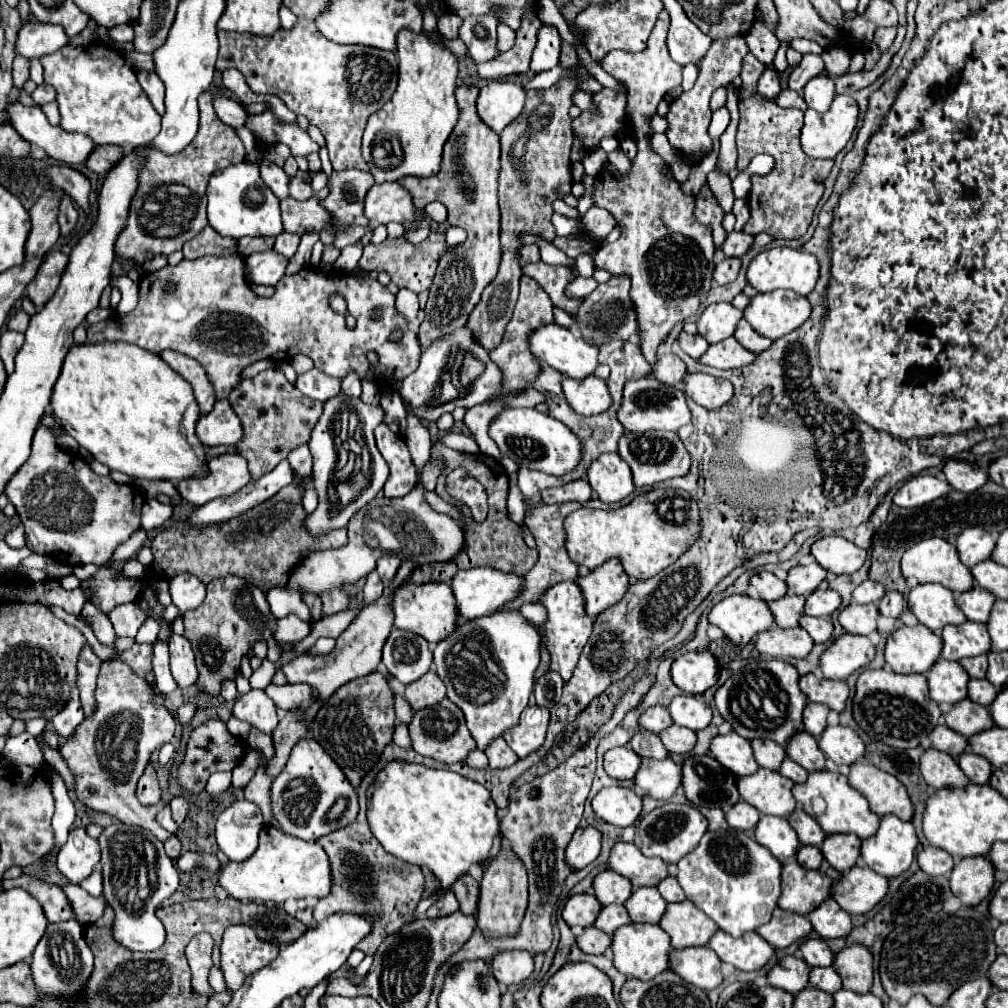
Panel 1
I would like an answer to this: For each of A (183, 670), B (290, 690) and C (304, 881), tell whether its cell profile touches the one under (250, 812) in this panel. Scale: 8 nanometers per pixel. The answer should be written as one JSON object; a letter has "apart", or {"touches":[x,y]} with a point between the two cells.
{"A":"apart","B":"apart","C":{"touches":[254,850]}}

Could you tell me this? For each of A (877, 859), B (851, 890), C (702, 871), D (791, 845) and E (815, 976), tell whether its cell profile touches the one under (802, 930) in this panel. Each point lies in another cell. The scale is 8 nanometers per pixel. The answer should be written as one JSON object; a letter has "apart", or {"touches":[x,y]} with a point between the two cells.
{"A":"apart","B":"apart","C":{"touches":[767,921]},"D":"apart","E":"apart"}

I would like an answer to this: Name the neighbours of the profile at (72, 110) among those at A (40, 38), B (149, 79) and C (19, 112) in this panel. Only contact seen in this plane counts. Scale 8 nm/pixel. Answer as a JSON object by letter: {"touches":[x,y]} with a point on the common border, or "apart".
{"A":{"touches":[52,52]},"B":{"touches":[146,94]},"C":{"touches":[78,132]}}

